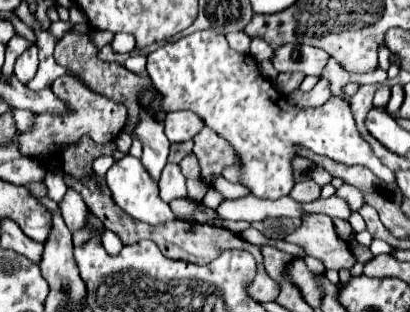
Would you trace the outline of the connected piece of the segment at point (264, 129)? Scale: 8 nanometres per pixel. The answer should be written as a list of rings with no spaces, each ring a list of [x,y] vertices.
[[[208,29],[194,31],[178,41],[164,43],[146,59],[148,77],[164,97],[160,111],[168,113],[180,111],[176,107],[188,107],[206,127],[228,141],[238,157],[238,165],[226,167],[222,177],[248,187],[252,195],[278,199],[292,191],[292,159],[298,157],[296,147],[304,147],[344,165],[364,165],[378,179],[394,183],[394,171],[380,163],[368,141],[360,135],[350,105],[344,99],[332,95],[324,105],[308,109],[290,105],[260,73],[256,59],[230,49],[224,35]]]

